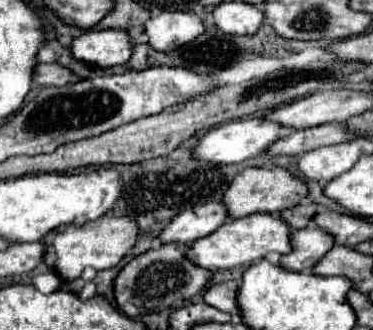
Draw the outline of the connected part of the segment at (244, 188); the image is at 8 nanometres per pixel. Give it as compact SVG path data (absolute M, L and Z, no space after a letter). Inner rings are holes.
M252 167L252 169L244 169L236 175L234 183L230 183L230 187L226 189L222 203L226 203L226 209L230 211L230 219L246 217L252 213L274 213L276 215L284 209L296 207L306 197L306 193L308 193L306 185L282 167L274 167L274 169Z

